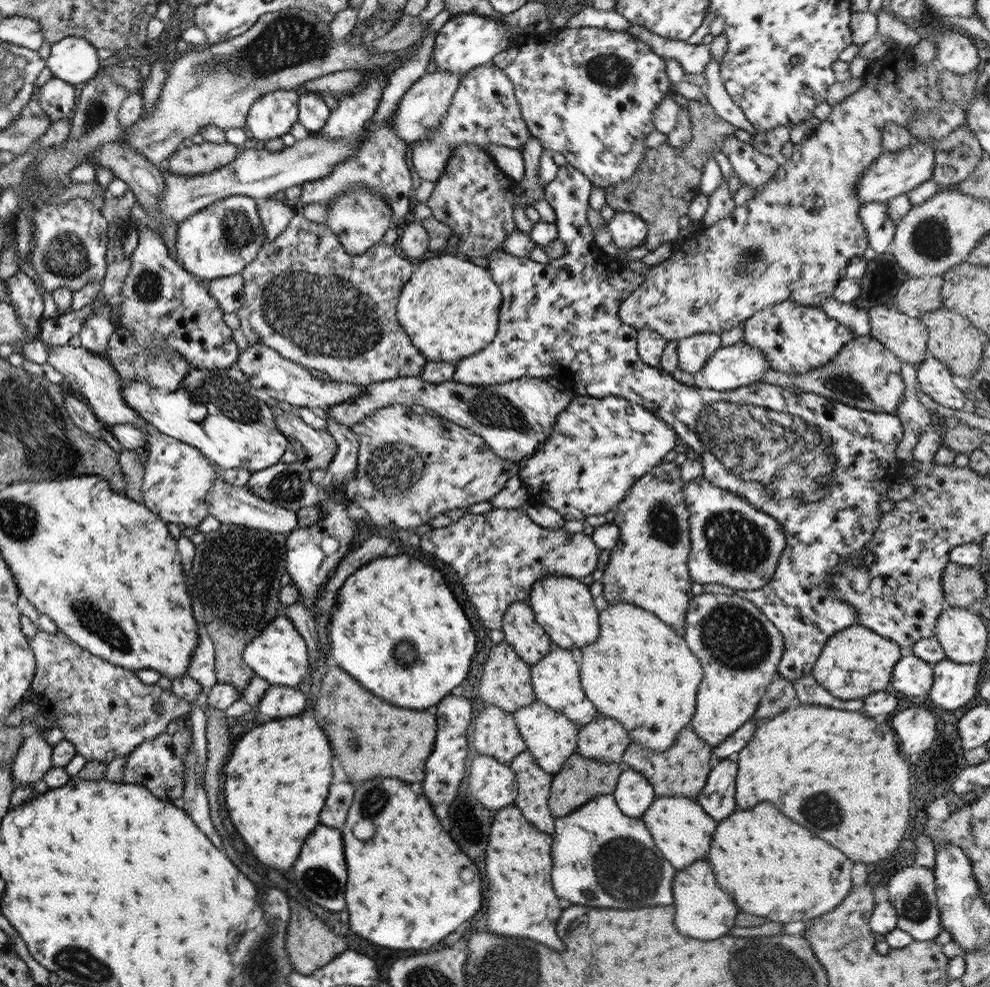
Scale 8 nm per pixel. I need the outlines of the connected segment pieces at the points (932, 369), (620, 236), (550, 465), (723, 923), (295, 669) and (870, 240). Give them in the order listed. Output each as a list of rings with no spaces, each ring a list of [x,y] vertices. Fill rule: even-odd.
[[[928,356],[915,367],[918,386],[931,397],[933,403],[945,409],[961,410],[964,404],[963,394],[951,381],[953,374],[942,362]]]
[[[621,211],[606,221],[605,229],[614,245],[625,250],[641,247],[647,234],[647,225],[637,215]]]
[[[573,396],[555,419],[551,434],[531,456],[516,462],[516,476],[528,490],[529,503],[553,508],[565,520],[584,522],[587,516],[605,514],[626,497],[631,485],[657,466],[675,444],[676,434],[657,414],[635,406],[621,397]]]
[[[697,860],[691,866],[676,870],[673,878],[673,908],[675,908],[675,928],[697,940],[715,940],[727,932],[727,928],[733,924],[733,918],[737,916],[737,906],[733,898],[719,890],[715,884],[715,878],[711,874],[711,868],[707,862]]]
[[[282,614],[271,619],[271,622],[244,646],[242,659],[255,676],[263,678],[270,685],[297,687],[309,669],[306,644],[292,622]]]
[[[869,202],[859,207],[857,218],[865,231],[867,244],[876,252],[889,251],[894,223],[888,217],[886,203]]]

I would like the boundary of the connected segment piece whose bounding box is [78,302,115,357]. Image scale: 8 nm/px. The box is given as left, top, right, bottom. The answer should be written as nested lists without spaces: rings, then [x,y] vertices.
[[[101,303],[94,314],[90,314],[87,320],[81,325],[79,338],[81,339],[80,346],[85,347],[85,350],[94,352],[98,356],[106,356],[105,341],[109,336],[113,336],[115,328],[109,322],[110,313],[109,304]]]

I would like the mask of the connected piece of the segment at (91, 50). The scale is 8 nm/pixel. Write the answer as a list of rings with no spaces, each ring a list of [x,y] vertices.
[[[65,37],[49,45],[49,56],[44,60],[44,66],[51,71],[51,75],[79,87],[99,72],[99,60],[95,55],[95,48],[83,38]]]

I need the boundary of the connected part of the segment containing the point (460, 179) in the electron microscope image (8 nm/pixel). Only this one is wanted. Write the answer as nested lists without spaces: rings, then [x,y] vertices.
[[[462,142],[452,152],[441,176],[434,182],[434,188],[424,203],[431,210],[431,216],[446,224],[452,234],[459,238],[460,256],[485,257],[494,250],[502,249],[502,242],[516,229],[513,221],[513,210],[518,207],[517,184],[506,177],[494,164],[483,148],[476,144]]]

